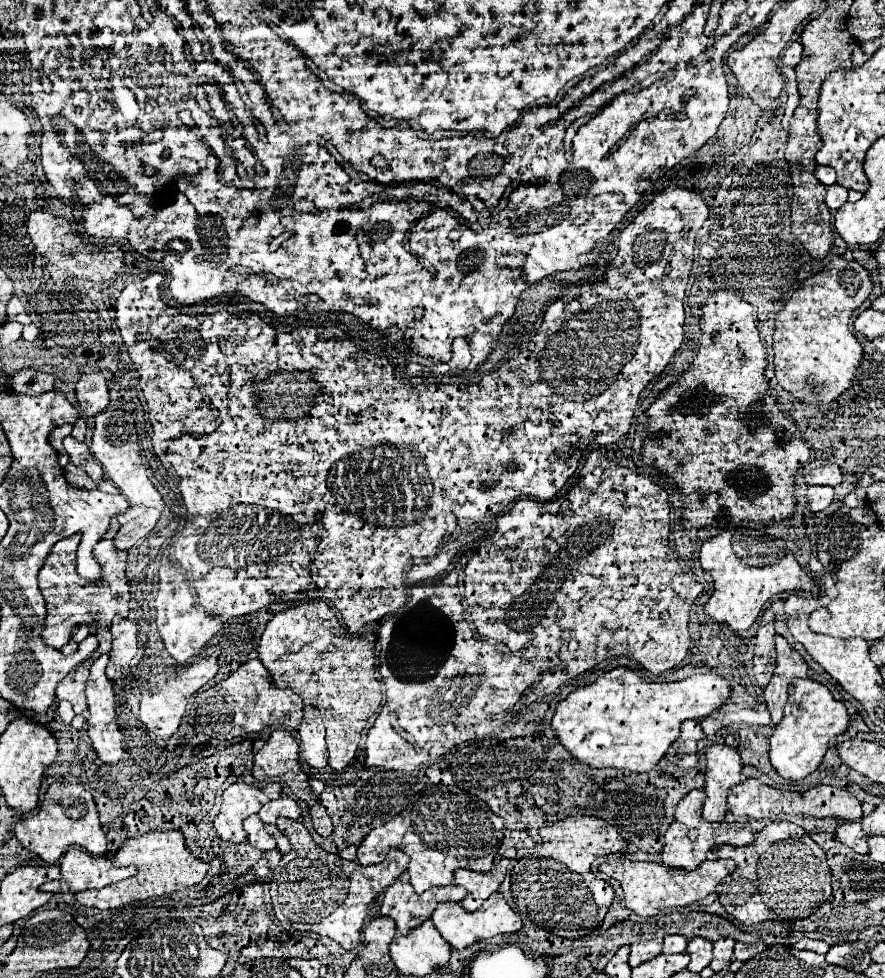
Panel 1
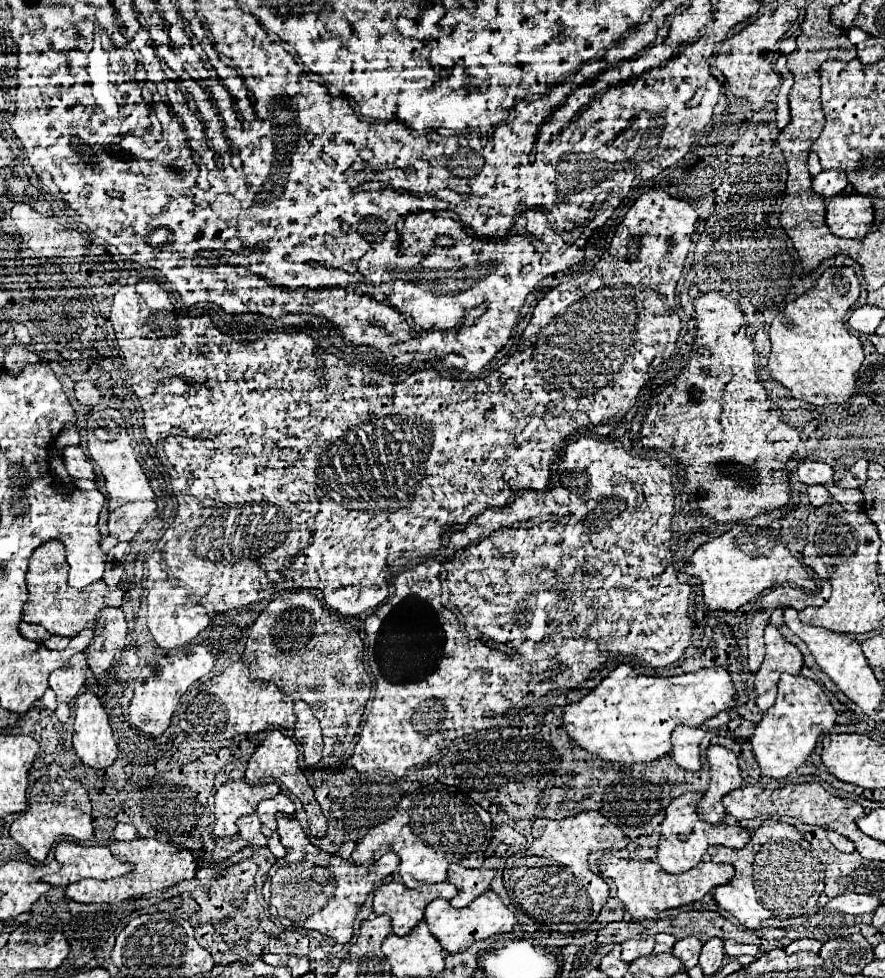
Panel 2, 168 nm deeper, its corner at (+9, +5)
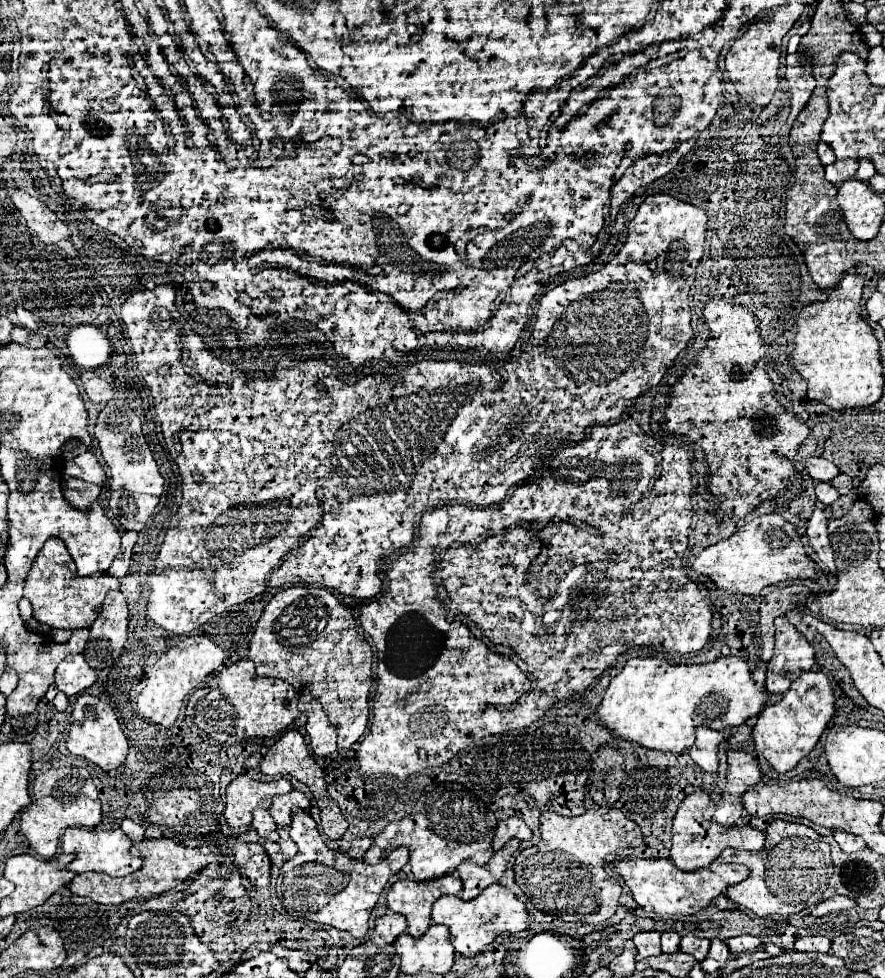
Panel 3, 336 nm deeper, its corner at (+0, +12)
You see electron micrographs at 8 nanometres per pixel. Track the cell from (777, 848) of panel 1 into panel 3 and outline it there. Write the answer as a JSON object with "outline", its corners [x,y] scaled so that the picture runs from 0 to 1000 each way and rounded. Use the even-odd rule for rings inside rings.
{"outline":[[[873,838],[864,849],[864,863],[855,871],[819,867],[815,873],[817,881],[835,881],[846,888],[846,898],[821,908],[821,916],[849,930],[853,937],[864,939],[871,935],[901,935],[905,930],[916,930],[930,920],[930,912],[937,908],[939,900],[939,873],[937,863],[919,847],[892,840]]]}

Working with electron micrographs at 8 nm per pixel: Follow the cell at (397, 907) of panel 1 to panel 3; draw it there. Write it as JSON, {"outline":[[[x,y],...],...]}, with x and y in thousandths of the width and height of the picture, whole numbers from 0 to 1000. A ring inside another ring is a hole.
{"outline":[[[507,894],[501,898],[469,902],[449,900],[437,912],[437,926],[460,939],[460,955],[478,957],[487,947],[487,926],[501,914],[519,914],[521,898]]]}

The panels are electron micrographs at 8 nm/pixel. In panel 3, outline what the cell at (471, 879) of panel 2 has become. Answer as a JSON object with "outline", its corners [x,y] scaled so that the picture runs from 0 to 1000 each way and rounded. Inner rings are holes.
{"outline":[[[559,871],[559,875],[548,885],[539,885],[534,881],[519,883],[516,894],[523,900],[523,910],[521,910],[519,918],[532,920],[532,918],[541,916],[553,904],[564,902],[571,888],[573,888],[573,877],[568,877],[566,871]]]}

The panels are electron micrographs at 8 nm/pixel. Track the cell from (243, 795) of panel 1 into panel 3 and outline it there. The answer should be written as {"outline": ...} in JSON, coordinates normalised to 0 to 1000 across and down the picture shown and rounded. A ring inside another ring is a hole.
{"outline":[[[268,793],[259,804],[256,804],[256,824],[254,824],[254,836],[259,838],[261,845],[270,838],[279,838],[281,830],[281,843],[284,843],[284,830],[288,826],[304,826],[306,818],[315,812],[329,810],[331,804],[327,798],[318,796],[311,800],[293,800],[284,798],[281,793]]]}

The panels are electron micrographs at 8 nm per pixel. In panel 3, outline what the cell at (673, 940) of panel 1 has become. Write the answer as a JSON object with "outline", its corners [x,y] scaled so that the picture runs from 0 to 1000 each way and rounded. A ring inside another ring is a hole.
{"outline":[[[749,953],[747,955],[747,971],[749,973],[765,973],[769,957],[765,953]]]}

